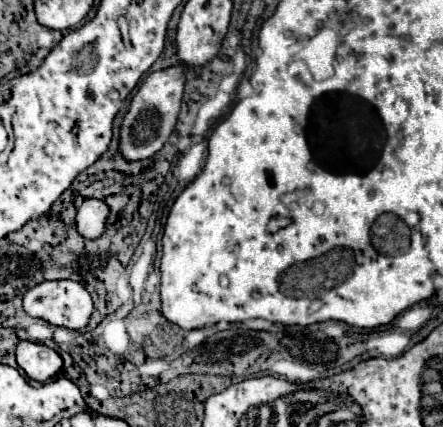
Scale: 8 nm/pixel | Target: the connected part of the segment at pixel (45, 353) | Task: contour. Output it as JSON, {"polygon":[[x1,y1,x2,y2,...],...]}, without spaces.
{"polygon":[[22,340,18,344,16,360,18,360,18,366,32,380,38,380,38,382,46,382,62,368,62,358,56,350,30,340]]}

